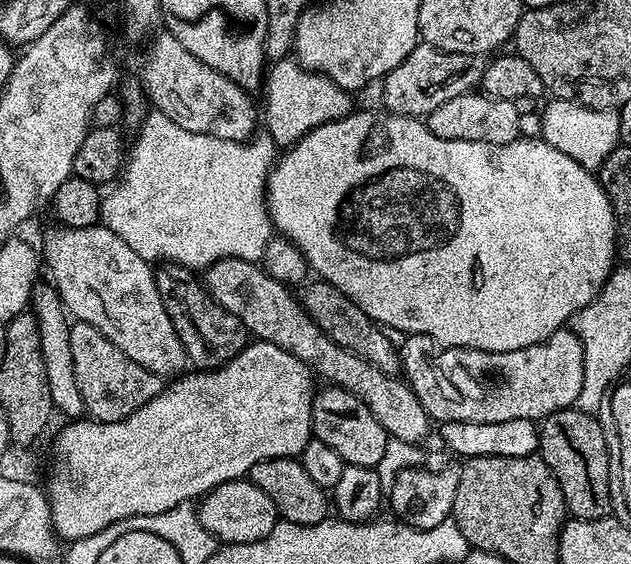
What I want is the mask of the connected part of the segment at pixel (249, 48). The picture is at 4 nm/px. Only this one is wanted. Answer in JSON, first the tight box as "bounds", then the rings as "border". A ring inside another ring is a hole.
{"bounds":[162,16,268,94],"border":[[[162,16],[162,24],[167,31],[171,32],[194,58],[206,62],[218,74],[230,78],[238,87],[243,88],[245,92],[252,94],[261,87],[262,81],[266,76],[266,53],[264,50],[264,41],[268,39],[268,20],[250,20],[248,30],[242,28],[244,32],[238,30],[218,30],[220,38],[216,40],[202,40],[202,30],[196,28],[196,20],[188,18],[188,22],[182,22],[182,16]],[[194,32],[194,34],[192,34]]]}

